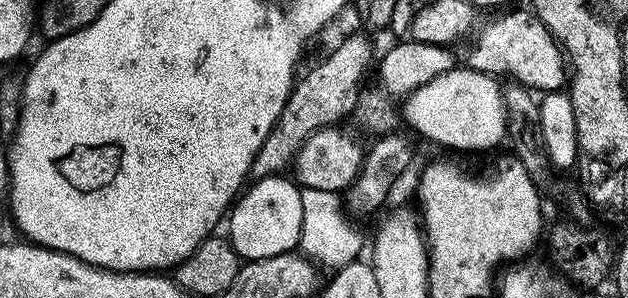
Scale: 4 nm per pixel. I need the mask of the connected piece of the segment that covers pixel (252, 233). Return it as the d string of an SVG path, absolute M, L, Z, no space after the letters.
M282 174L267 175L264 179L252 182L234 200L229 211L229 220L231 219L229 242L240 260L277 257L278 254L294 252L299 247L301 190L290 178L287 178L288 180L283 178L287 177Z

